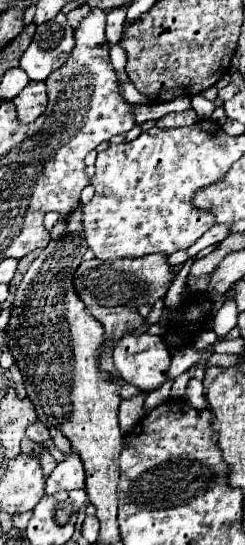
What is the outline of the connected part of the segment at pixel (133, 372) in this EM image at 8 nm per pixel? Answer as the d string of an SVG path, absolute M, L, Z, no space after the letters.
M127 333L113 349L113 361L125 383L149 393L167 381L171 353L155 335Z

